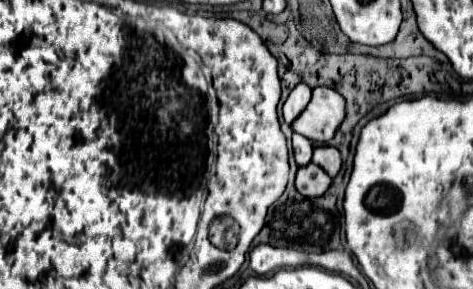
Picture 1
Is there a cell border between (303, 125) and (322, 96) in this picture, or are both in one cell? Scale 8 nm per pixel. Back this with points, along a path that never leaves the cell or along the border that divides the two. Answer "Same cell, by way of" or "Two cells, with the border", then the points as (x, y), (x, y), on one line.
Same cell, by way of (320, 114)

